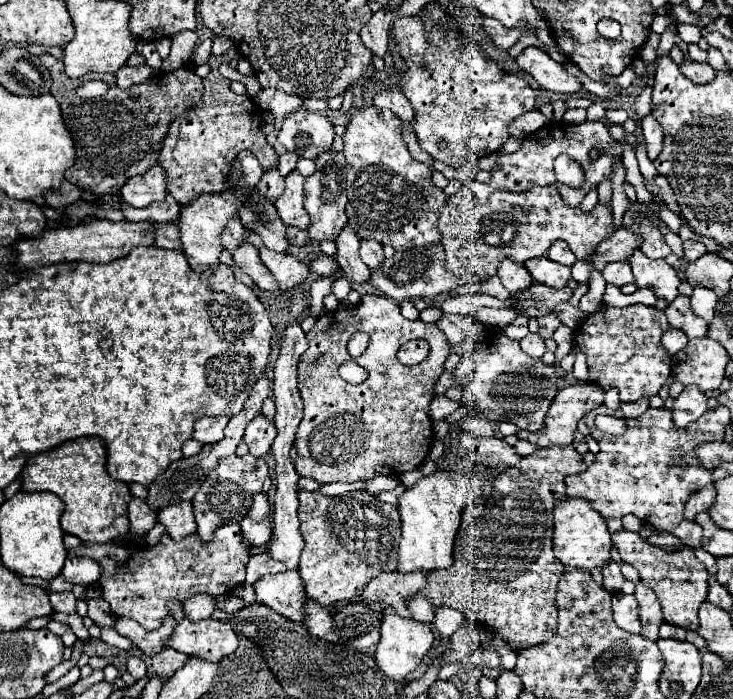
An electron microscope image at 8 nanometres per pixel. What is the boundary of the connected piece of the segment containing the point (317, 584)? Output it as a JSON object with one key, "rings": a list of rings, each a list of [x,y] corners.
{"rings":[[[364,490],[332,498],[332,508],[330,498],[318,492],[298,492],[298,500],[300,532],[304,538],[298,572],[306,584],[308,598],[322,606],[350,600],[378,574],[396,570],[400,540],[400,512],[396,506],[380,502]]]}

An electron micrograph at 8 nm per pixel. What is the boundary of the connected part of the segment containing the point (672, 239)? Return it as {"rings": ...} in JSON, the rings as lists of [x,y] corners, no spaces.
{"rings":[[[658,220],[658,224],[662,226],[662,234],[666,236],[666,242],[668,242],[668,246],[672,248],[672,254],[676,254],[680,260],[684,260],[684,252],[682,252],[682,240],[676,236],[676,234],[672,234],[666,226],[664,226],[664,222],[662,220]]]}

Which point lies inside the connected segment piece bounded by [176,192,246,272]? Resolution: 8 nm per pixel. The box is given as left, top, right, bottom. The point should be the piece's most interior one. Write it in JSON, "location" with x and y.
{"location":[200,222]}

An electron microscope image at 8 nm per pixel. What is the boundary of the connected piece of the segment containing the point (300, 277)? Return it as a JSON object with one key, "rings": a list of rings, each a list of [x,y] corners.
{"rings":[[[268,248],[258,250],[262,264],[272,272],[278,282],[278,294],[290,294],[296,286],[300,286],[308,278],[308,268],[302,266],[296,258],[278,254]]]}

